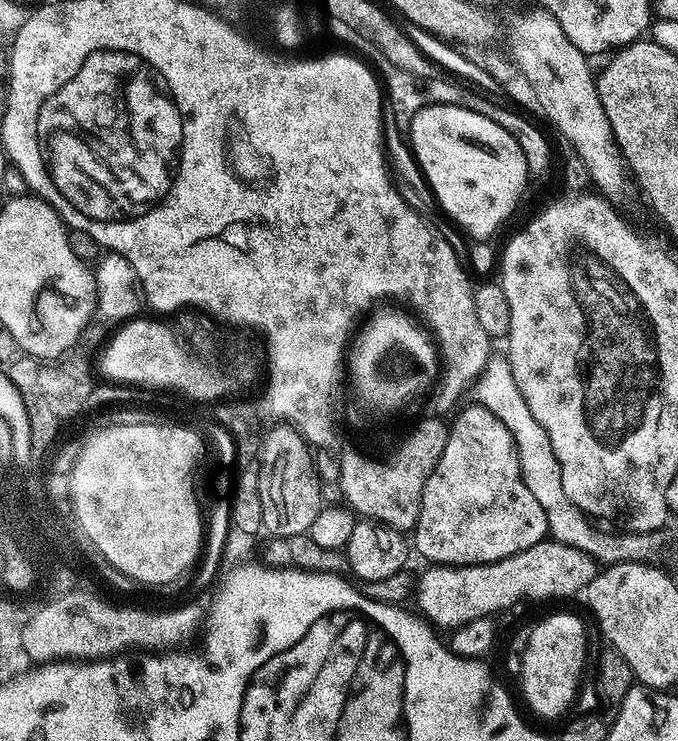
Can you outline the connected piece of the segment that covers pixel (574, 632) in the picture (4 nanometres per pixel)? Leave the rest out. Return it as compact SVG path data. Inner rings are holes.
M556 612L536 625L531 625L528 633L528 645L522 653L524 660L520 664L520 688L524 691L524 700L540 716L552 720L560 716L572 704L576 691L580 688L580 675L584 672L584 659L588 656L588 636L584 633L584 624L572 612Z

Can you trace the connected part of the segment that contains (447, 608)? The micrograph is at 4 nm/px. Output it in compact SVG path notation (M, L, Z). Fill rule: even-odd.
M545 538L539 540L534 546L530 546L530 550L522 550L498 562L467 566L432 566L427 570L429 572L419 573L414 593L415 603L420 603L419 611L429 624L440 630L443 628L451 630L459 628L466 622L474 622L474 618L495 617L496 612L504 612L507 608L522 603L523 600L560 600L563 596L575 597L596 577L598 564L592 557L574 546L566 546L557 540Z

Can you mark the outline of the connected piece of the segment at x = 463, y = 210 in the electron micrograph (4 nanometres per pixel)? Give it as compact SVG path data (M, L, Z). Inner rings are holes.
M431 104L428 108L418 110L413 118L412 152L440 203L440 208L460 228L465 228L476 242L484 242L500 228L503 220L512 216L524 187L530 181L530 173L526 166L526 158L522 154L522 146L514 142L514 138L498 122L490 122L490 118L482 118L482 114L474 114L474 110L459 108L453 104Z

